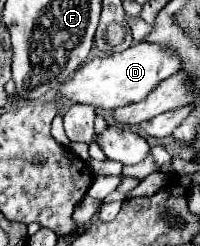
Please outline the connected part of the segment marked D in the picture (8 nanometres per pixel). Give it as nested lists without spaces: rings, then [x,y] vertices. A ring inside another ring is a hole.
[[[132,44],[124,52],[116,52],[102,58],[88,60],[74,76],[60,86],[60,100],[72,104],[90,104],[96,110],[114,110],[118,106],[126,106],[142,100],[150,94],[156,84],[180,70],[180,60],[162,46],[156,44]]]

